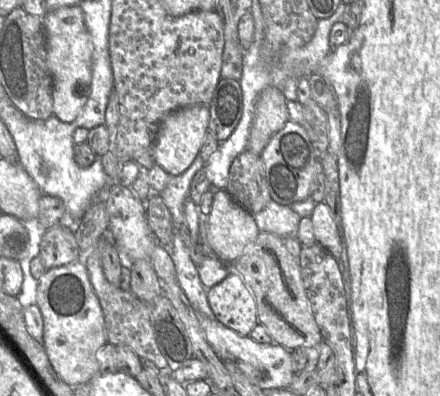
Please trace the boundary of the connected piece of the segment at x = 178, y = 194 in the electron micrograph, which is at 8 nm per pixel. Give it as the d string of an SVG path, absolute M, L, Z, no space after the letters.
M198 155L182 174L170 177L165 188L159 193L171 214L174 229L180 233L179 235L185 241L188 249L190 231L184 218L184 202L190 200L189 188L191 181L197 171L204 165L205 162Z

